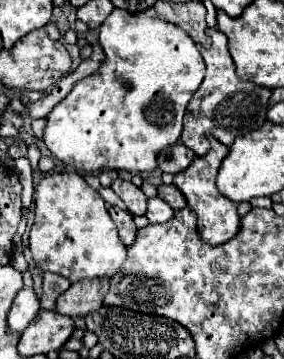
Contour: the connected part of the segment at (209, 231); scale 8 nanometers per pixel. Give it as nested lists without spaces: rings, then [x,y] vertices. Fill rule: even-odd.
[[[210,138],[208,154],[196,158],[190,164],[190,168],[186,168],[186,170],[182,170],[180,174],[174,176],[174,184],[186,196],[188,208],[194,210],[196,216],[198,216],[198,232],[200,232],[202,240],[212,244],[212,246],[224,244],[224,242],[232,240],[240,232],[240,216],[236,212],[236,202],[222,196],[220,190],[216,188],[216,174],[218,174],[218,168],[220,168],[220,164],[222,164],[222,160],[226,158],[228,152],[230,152],[228,146],[224,146],[218,140]]]

